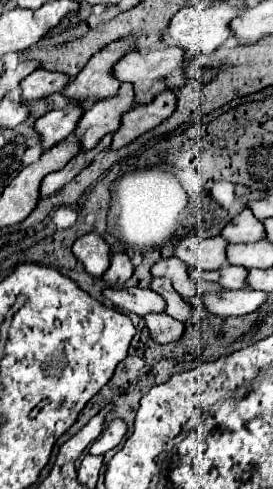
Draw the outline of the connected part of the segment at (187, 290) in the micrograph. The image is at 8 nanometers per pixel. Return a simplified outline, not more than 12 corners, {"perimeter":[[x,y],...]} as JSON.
{"perimeter":[[176,257],[158,261],[154,277],[170,279],[184,299],[222,291],[220,283],[192,279]]}

